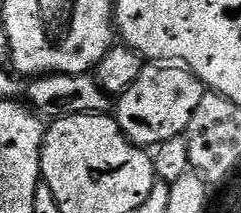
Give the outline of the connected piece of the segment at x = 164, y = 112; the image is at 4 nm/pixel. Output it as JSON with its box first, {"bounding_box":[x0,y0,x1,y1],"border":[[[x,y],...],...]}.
{"bounding_box":[113,64,204,148],"border":[[[147,64],[144,65],[141,76],[137,76],[137,80],[133,80],[131,87],[124,94],[118,95],[113,117],[122,128],[123,134],[134,146],[157,148],[162,142],[182,138],[186,135],[189,120],[193,120],[193,112],[197,112],[197,104],[201,104],[204,93],[203,83],[186,66],[182,64]]]}

